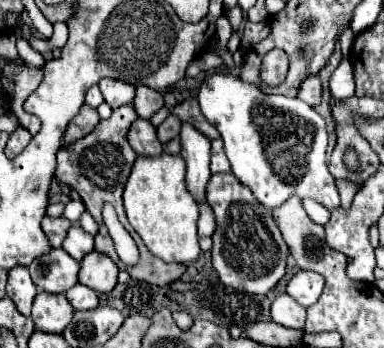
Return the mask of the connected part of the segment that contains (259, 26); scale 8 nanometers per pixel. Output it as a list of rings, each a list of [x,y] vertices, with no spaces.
[[[263,21],[263,23],[249,23],[245,25],[243,29],[243,45],[247,47],[253,47],[255,43],[259,43],[261,39],[265,39],[269,33],[269,25]]]

